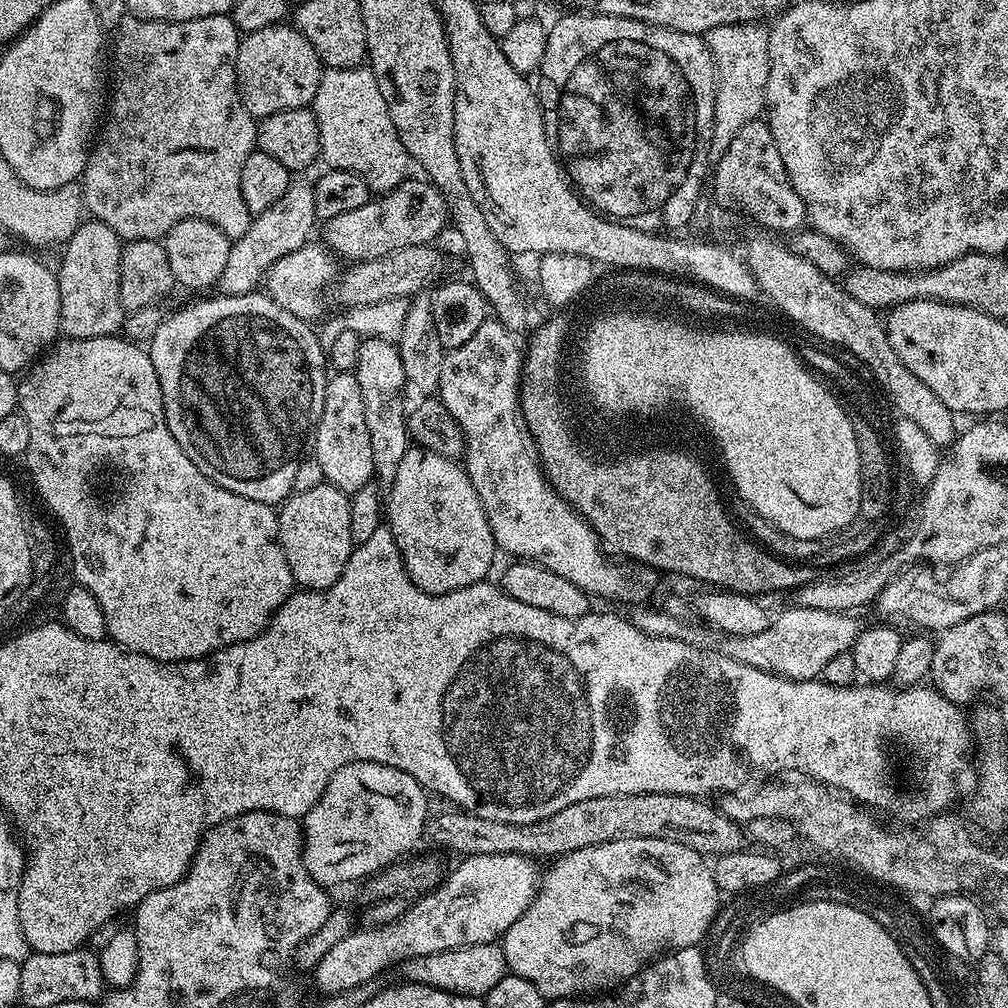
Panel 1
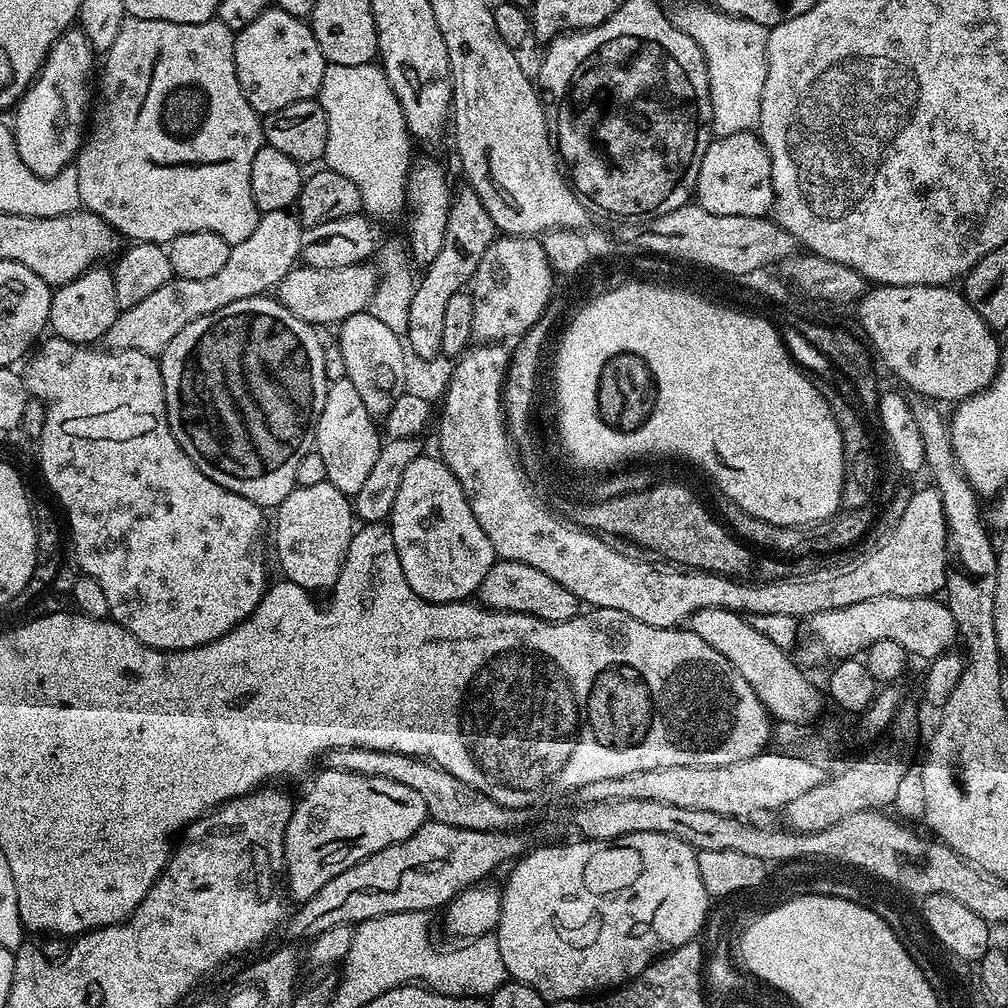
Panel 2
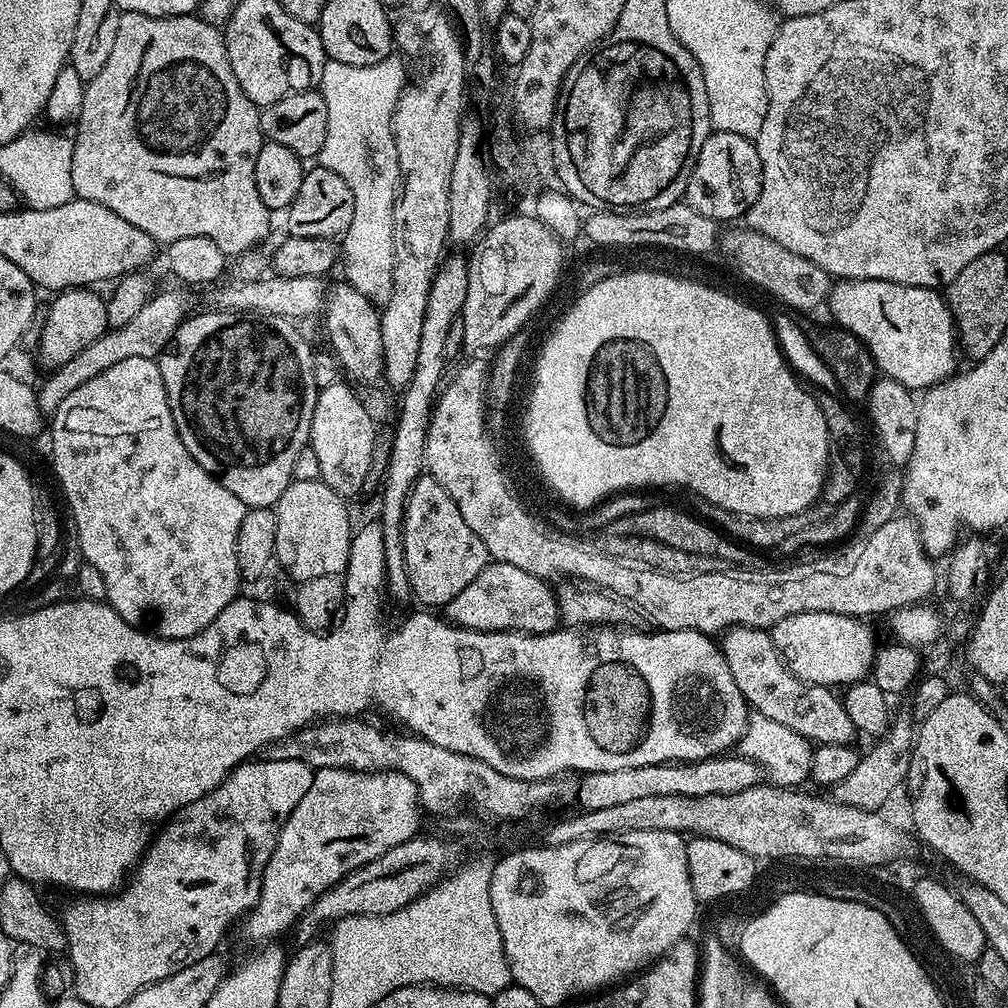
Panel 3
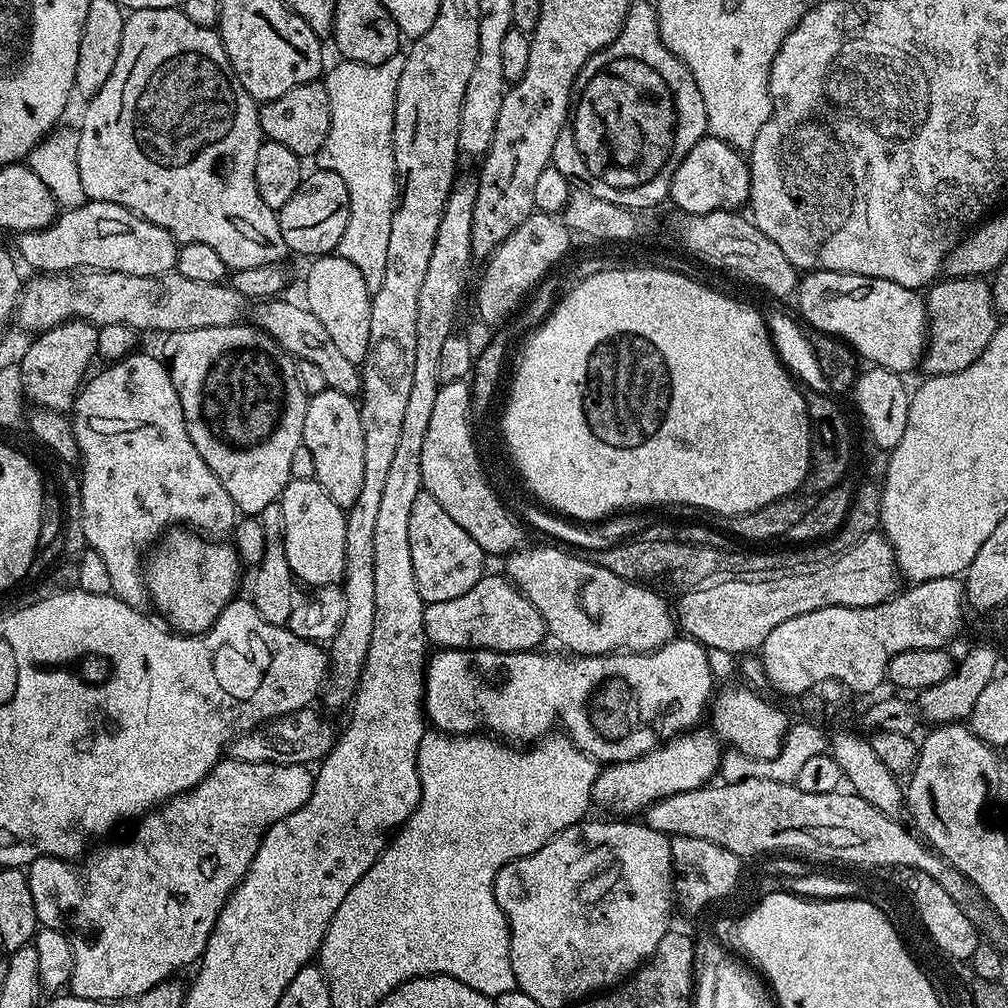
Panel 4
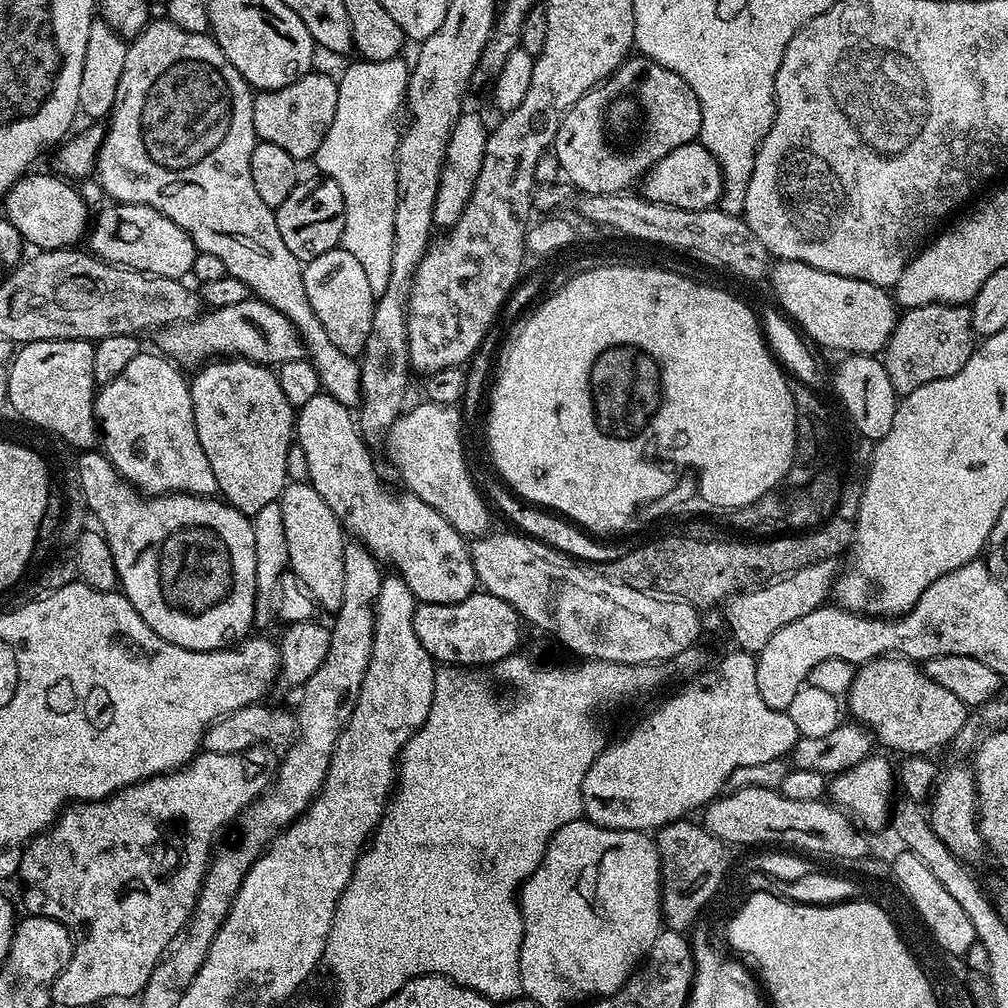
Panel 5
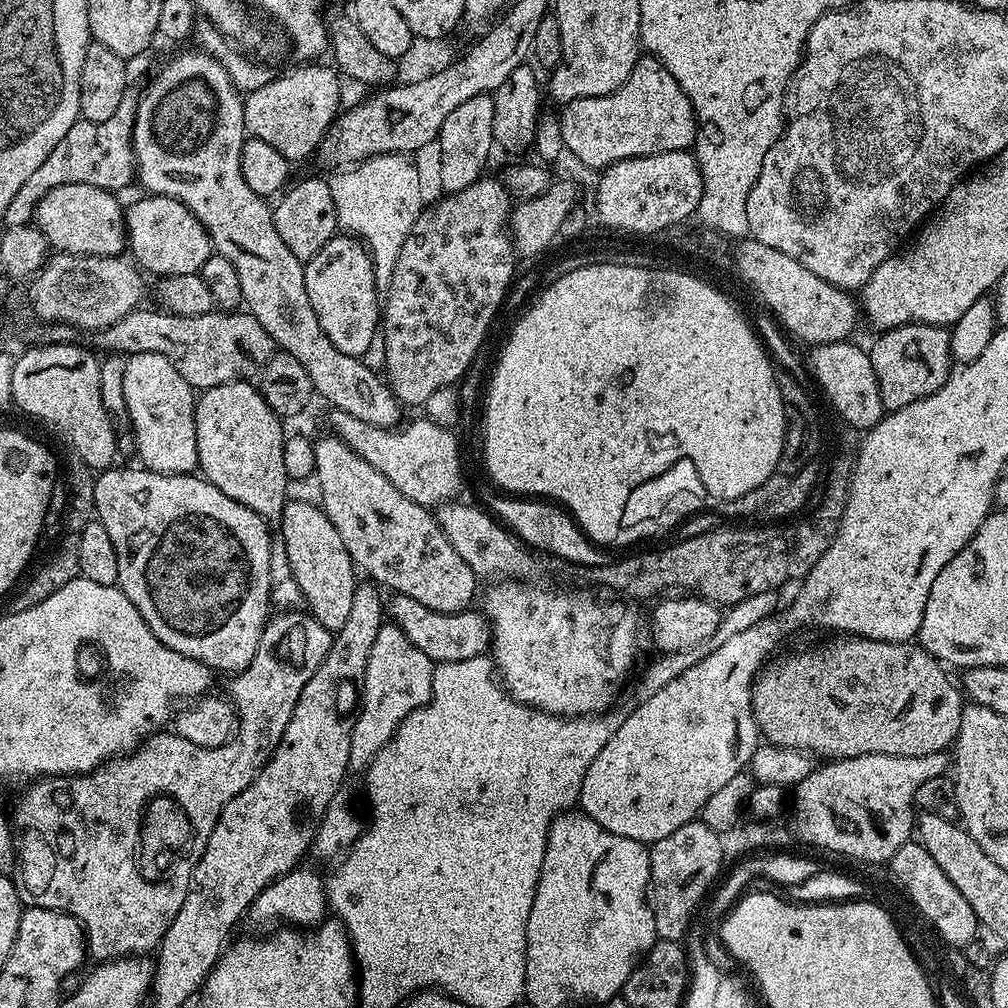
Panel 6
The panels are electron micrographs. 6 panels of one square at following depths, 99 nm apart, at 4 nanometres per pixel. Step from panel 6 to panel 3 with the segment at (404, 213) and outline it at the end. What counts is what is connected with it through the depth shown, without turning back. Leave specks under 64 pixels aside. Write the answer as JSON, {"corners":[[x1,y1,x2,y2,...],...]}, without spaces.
{"corners":[[393,54,374,66,346,66,346,62,334,62,333,60,325,59,322,78,318,85,318,91,326,102,326,142,322,142,318,164,319,167,326,170,334,170,334,174,338,174,338,178,342,178,342,182,346,182,346,186,350,186,350,194,354,194,354,218,350,222,348,231,342,240,342,243,344,243,344,248,342,244,342,264,348,267,346,282,350,286,354,286,354,290,358,290,358,294,362,294,362,298,366,298,377,306,383,306,387,303,394,286,394,270,392,269,394,266,394,202,400,186,400,167,398,166,398,150,394,146,392,119,394,118,394,110,398,106,398,98,404,93,406,87,404,64,399,58,401,59,399,55]]}

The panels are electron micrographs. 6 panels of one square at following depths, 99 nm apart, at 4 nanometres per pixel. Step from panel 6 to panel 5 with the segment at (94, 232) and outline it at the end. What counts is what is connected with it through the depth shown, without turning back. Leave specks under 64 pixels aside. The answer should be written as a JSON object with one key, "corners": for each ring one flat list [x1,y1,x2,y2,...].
{"corners":[[25,174,16,181,16,185,2,198,4,204,3,219,9,220,16,229,18,234,22,234,25,245,31,246,36,250,47,250,50,248,70,248,79,245,80,239,85,239,86,233,90,228,90,212,88,216,89,205,86,203,83,195,71,188,73,185,67,179,59,175,52,176,32,176]]}

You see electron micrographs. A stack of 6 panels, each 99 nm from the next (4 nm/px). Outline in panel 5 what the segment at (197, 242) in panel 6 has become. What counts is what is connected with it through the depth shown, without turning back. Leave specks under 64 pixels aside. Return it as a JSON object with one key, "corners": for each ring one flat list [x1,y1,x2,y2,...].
{"corners":[[109,203,109,208,104,208,100,213,95,213,94,219,90,224,90,240,92,236,92,245,90,251,92,255,100,257,101,260,107,260,110,264,120,264,124,268,133,268,139,272,149,272,155,276,165,276,179,280,187,277,194,266,196,249,192,247,192,240,178,226,166,218,158,210,154,210,149,204,117,204]]}

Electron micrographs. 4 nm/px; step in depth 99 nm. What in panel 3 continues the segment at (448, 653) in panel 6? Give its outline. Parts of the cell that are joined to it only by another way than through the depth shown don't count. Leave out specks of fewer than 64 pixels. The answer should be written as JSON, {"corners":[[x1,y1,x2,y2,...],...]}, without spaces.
{"corners":[[490,562,455,598,443,605,442,612,448,623,457,624,464,630,477,632,530,632,541,636,561,627,560,603,549,581,539,580,518,566]]}

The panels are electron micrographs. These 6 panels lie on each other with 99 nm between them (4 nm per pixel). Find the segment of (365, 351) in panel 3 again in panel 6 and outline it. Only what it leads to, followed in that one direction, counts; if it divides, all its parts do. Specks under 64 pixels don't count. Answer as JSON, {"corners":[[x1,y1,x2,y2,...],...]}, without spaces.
{"corners":[[337,234,332,237,330,242,326,242,326,246,322,246,322,250,318,250,318,254,314,254,314,258,304,264,304,277,306,278,306,294,310,294,310,306,314,306,314,314,318,314,318,322,322,326,322,330,326,330,326,338,330,338,330,342,334,342,334,346,338,346,338,350,342,350,342,354,350,354,351,356,363,357,364,351,372,344,372,339,377,339,378,329,382,324,382,296,376,290,376,279,374,278,374,266,372,265,372,257,367,248,360,243,354,236,347,234]]}

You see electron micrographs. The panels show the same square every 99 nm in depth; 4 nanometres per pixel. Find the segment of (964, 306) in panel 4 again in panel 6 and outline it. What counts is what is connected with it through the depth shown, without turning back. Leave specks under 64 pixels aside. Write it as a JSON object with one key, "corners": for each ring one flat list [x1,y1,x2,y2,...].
{"corners":[[903,324,897,328,881,331,868,352,870,362,874,366,874,374,878,378,878,392,882,394,882,402,888,412,896,412,900,408,910,406,910,402,918,402,942,387,954,368,952,351,950,350,951,331,939,324]]}

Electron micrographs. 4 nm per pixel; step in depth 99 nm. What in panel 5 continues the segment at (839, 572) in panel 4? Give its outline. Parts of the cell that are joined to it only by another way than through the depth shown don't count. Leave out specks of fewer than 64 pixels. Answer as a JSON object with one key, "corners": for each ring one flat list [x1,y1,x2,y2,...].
{"corners":[[823,560,814,566,806,566,792,575,773,580,752,592,741,592,723,605,722,611,728,619,728,628,736,639,735,647,753,654,760,653,766,642,795,619,810,614,829,599,838,575,836,560]]}

